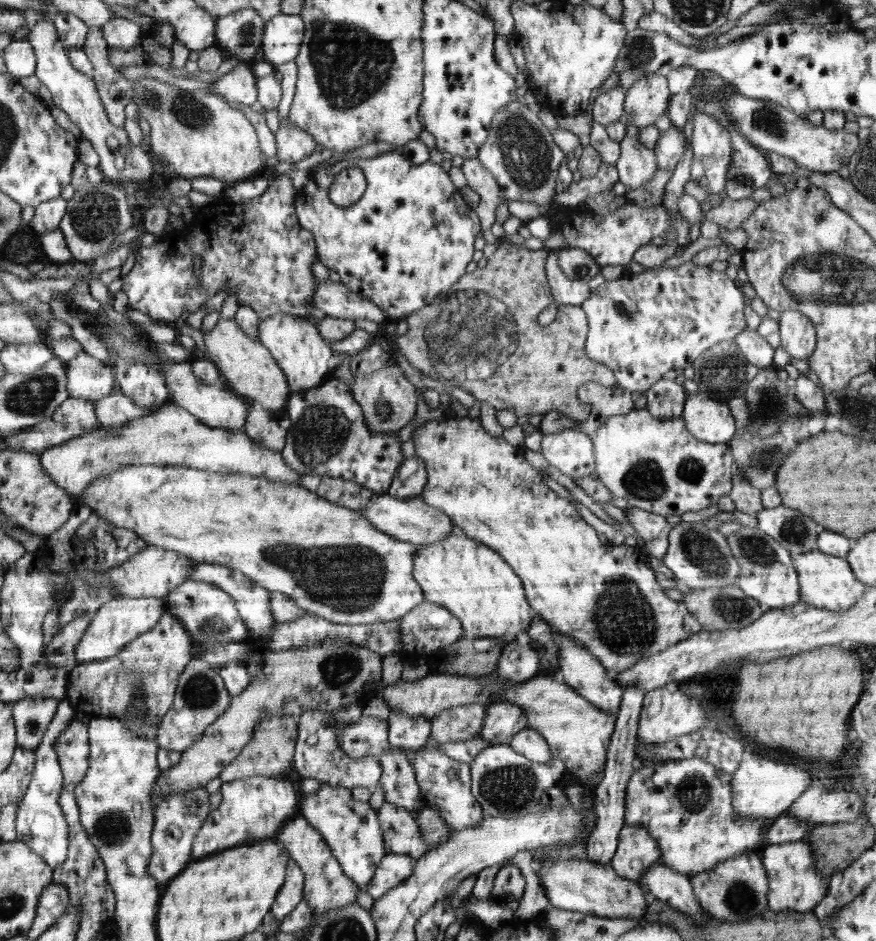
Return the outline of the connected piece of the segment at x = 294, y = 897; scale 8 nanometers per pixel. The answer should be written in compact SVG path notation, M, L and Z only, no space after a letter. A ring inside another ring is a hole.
M294 859L287 862L285 881L274 902L269 916L276 921L284 920L302 900L305 900L305 873Z

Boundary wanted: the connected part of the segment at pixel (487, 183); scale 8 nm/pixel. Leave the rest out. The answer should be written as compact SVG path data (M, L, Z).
M478 157L465 158L461 168L467 185L481 196L477 212L481 216L482 228L484 231L490 229L496 221L498 202L508 200L500 192L494 175L482 166Z

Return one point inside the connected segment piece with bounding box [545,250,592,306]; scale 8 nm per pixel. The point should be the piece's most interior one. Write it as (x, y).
(566, 291)

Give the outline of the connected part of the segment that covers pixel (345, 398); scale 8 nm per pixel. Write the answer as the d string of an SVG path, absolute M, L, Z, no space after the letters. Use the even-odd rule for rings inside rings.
M329 377L324 384L316 388L292 392L286 409L292 425L289 428L289 437L286 438L286 447L281 452L282 458L285 458L288 465L297 467L305 474L348 480L374 493L382 493L389 490L394 478L398 476L398 467L402 462L406 462L396 433L370 431L364 421L362 407L353 399L351 388L336 378Z

